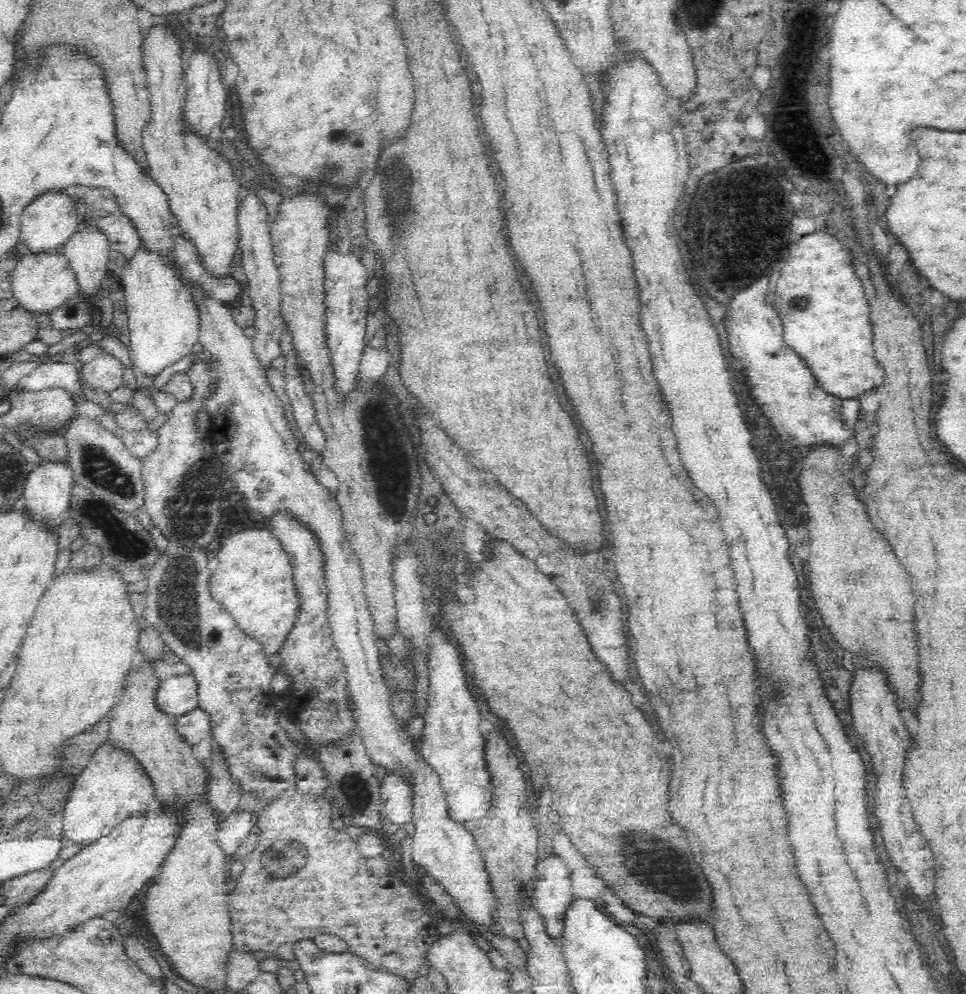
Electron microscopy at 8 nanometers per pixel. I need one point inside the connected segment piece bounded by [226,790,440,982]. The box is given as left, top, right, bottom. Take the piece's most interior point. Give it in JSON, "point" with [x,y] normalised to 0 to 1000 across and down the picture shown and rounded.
{"point":[315,884]}

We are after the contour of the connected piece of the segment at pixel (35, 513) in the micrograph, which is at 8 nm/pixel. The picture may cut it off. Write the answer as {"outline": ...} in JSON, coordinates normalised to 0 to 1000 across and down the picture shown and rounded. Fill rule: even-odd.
{"outline":[[[43,462],[43,465],[34,470],[27,480],[22,505],[27,508],[27,514],[31,515],[31,519],[35,522],[46,523],[60,531],[68,524],[64,521],[64,515],[71,512],[76,488],[76,473],[71,469],[71,462],[61,464]]]}

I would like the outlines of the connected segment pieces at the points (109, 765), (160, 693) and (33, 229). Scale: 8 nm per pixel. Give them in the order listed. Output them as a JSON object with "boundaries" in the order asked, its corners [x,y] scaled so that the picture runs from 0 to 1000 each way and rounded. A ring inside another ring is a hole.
{"boundaries":[[[[114,744],[100,752],[83,778],[79,793],[71,799],[63,824],[66,830],[64,844],[81,851],[92,850],[111,841],[123,827],[161,807],[160,795],[151,774],[133,755],[122,753]]],[[[199,677],[178,679],[170,684],[163,695],[163,710],[169,716],[186,721],[205,711],[205,688]]],[[[52,190],[36,197],[23,211],[21,217],[21,240],[29,247],[31,255],[63,253],[68,241],[81,231],[83,220],[77,202],[68,191]]]]}

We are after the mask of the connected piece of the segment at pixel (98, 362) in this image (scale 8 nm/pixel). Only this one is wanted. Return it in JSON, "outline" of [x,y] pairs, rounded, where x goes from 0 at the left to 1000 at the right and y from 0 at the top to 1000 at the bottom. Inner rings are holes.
{"outline":[[[104,350],[104,354],[93,364],[85,367],[81,381],[86,389],[101,392],[102,395],[114,395],[127,388],[126,374],[124,362]]]}

